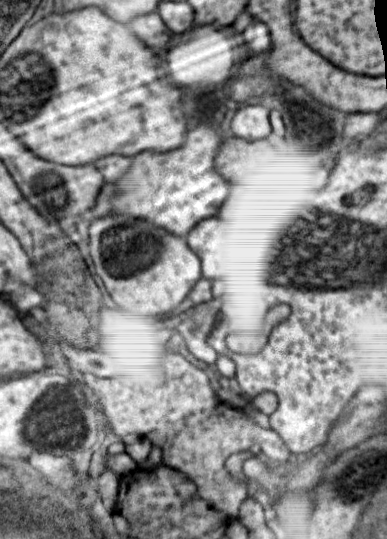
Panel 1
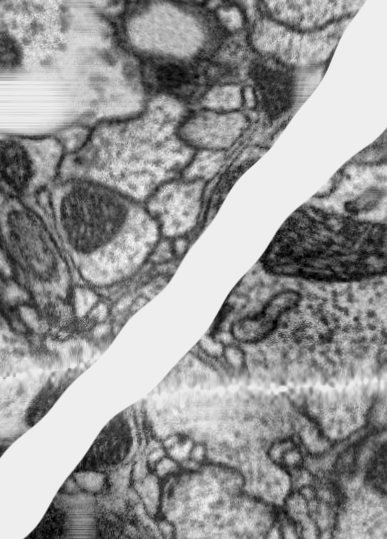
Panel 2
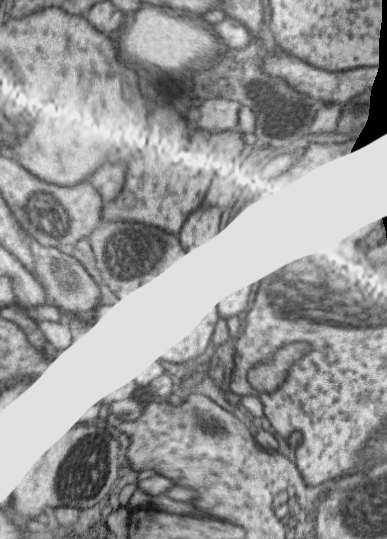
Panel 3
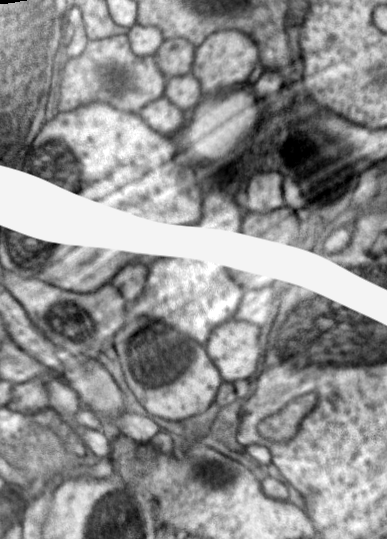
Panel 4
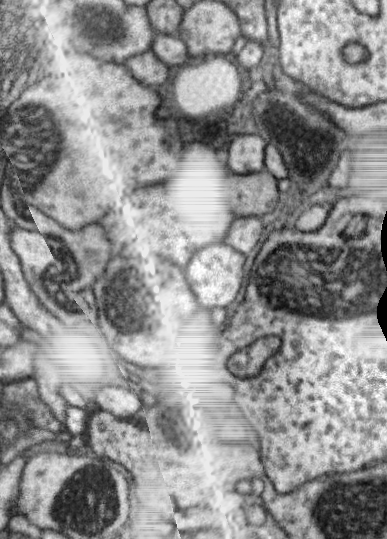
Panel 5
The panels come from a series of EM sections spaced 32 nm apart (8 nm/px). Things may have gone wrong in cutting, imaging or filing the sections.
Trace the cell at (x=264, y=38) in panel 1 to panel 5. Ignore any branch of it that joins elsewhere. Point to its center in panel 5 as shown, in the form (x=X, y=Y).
(x=250, y=57)

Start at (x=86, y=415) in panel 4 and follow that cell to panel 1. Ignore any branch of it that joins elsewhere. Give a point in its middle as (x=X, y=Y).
(x=25, y=297)

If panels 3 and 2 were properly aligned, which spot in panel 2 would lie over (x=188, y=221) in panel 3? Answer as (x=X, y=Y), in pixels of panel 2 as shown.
(x=162, y=189)

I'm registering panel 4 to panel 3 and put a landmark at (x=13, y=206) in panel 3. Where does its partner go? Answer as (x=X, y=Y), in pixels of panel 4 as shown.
(x=35, y=315)

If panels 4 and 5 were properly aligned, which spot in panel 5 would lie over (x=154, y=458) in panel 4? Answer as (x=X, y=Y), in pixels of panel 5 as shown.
(x=134, y=436)

